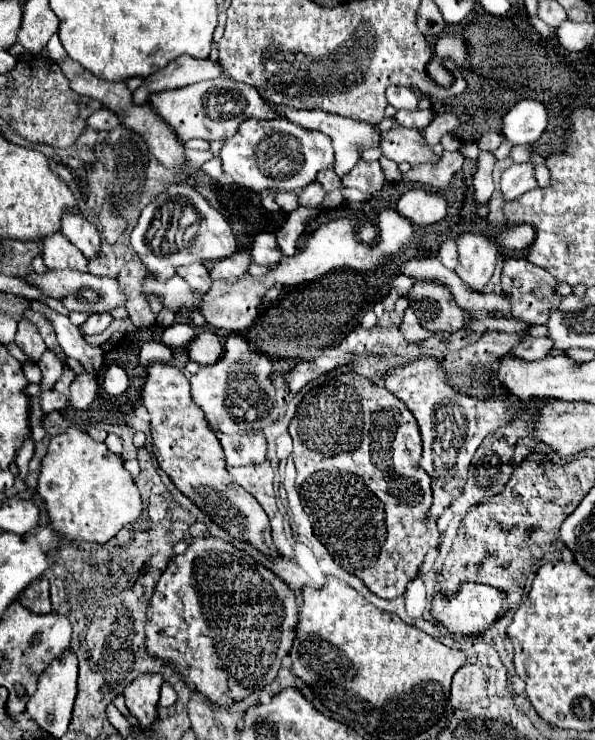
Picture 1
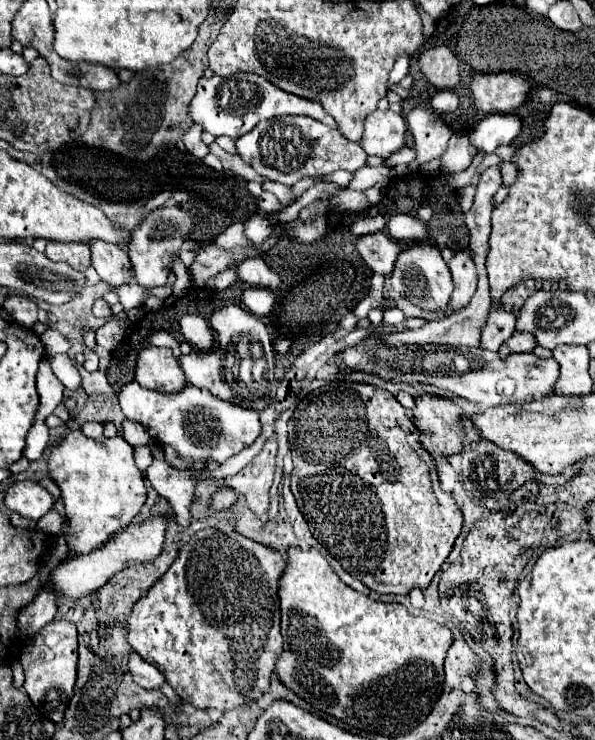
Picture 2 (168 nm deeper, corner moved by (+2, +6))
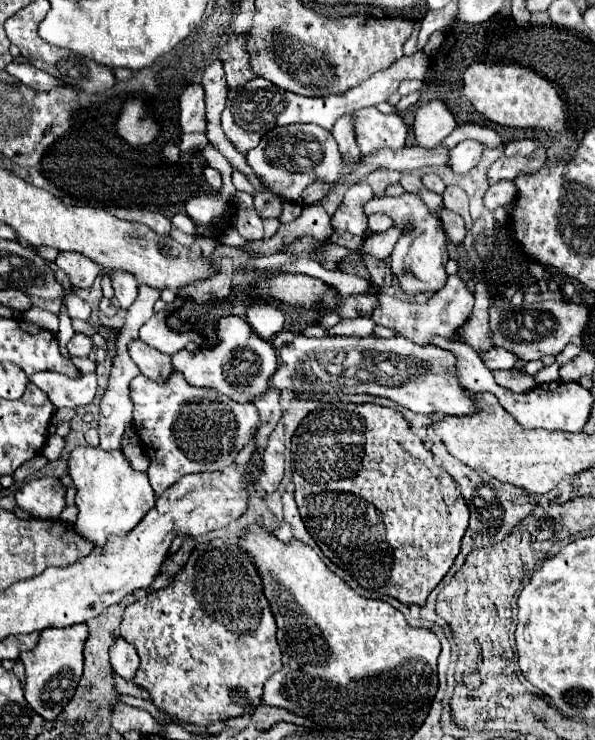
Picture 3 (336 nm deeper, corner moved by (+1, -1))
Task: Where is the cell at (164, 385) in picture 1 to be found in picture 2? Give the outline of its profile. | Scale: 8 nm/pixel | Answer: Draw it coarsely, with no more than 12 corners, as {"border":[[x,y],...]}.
{"border":[[168,347],[138,355],[136,381],[180,393],[188,381]]}

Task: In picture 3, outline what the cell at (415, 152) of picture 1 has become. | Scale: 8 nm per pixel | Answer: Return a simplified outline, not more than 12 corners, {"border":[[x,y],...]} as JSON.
{"border":[[361,108],[355,140],[363,154],[401,148],[407,126],[399,114]]}

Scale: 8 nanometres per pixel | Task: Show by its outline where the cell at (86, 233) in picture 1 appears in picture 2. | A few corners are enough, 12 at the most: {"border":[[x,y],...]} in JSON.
{"border":[[86,241],[92,267],[110,287],[132,281],[124,249]]}

